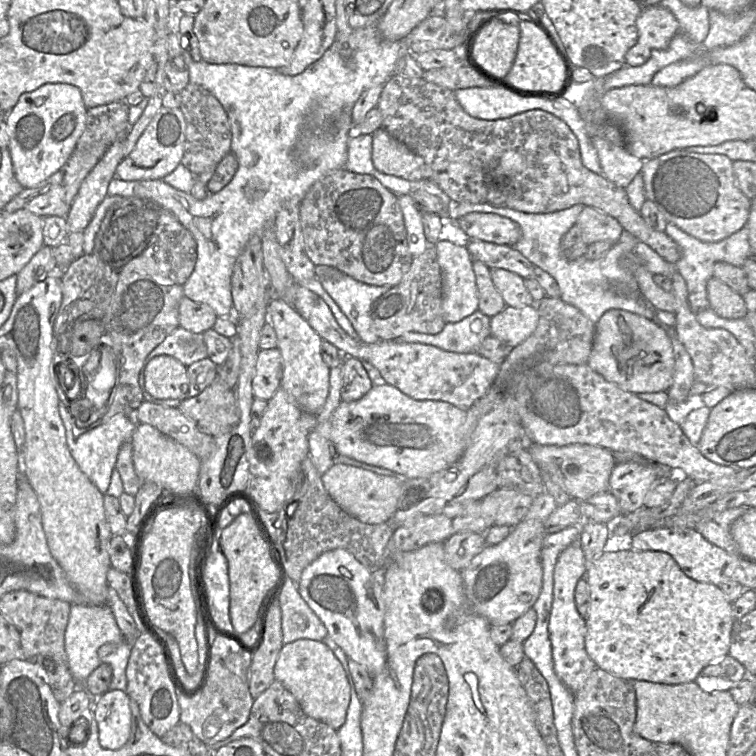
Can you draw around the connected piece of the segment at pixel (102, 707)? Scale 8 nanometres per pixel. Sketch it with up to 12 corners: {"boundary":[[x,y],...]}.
{"boundary":[[122,690],[98,696],[92,709],[102,748],[129,739],[130,697]]}

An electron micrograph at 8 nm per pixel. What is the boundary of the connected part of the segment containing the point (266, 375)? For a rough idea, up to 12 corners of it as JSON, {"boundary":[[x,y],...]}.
{"boundary":[[278,348],[260,350],[252,379],[254,398],[270,400],[280,387]]}

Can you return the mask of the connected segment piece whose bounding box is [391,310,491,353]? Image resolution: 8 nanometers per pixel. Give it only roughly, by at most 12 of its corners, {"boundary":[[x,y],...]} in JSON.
{"boundary":[[476,310],[436,335],[407,332],[391,341],[478,353],[490,317]]}

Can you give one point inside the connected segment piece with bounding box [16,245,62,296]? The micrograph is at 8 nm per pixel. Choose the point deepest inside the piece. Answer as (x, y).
(42, 263)

